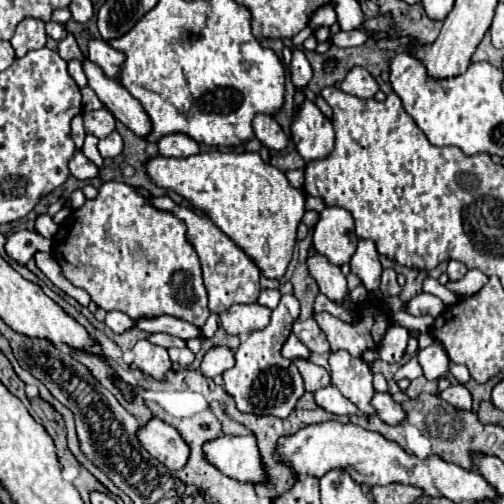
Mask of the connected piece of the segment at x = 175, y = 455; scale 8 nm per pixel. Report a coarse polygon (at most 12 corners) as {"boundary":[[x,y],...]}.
{"boundary":[[153,417],[137,439],[173,471],[189,457],[187,443],[171,425]]}

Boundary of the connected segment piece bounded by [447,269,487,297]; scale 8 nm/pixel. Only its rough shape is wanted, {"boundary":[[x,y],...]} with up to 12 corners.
{"boundary":[[477,269],[447,287],[457,295],[473,295],[487,283]]}

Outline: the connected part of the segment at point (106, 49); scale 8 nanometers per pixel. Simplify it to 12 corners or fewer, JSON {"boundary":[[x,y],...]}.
{"boundary":[[103,39],[89,41],[87,59],[115,79],[125,57]]}

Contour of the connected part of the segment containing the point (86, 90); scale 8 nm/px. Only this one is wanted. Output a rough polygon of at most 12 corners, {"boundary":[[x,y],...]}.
{"boundary":[[88,85],[81,89],[84,111],[103,107]]}

